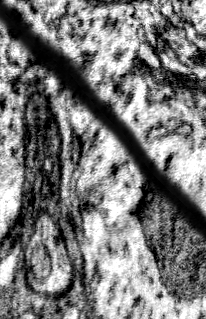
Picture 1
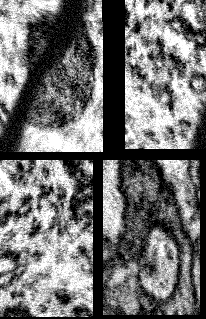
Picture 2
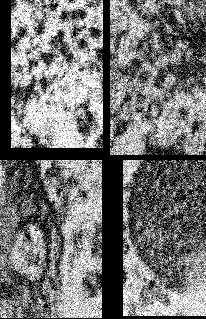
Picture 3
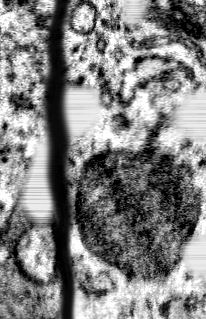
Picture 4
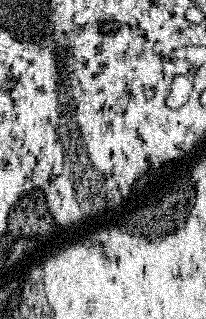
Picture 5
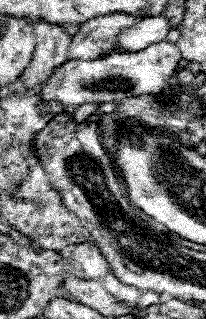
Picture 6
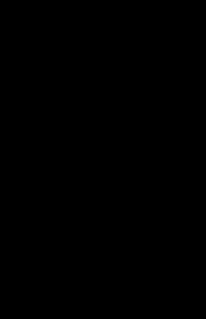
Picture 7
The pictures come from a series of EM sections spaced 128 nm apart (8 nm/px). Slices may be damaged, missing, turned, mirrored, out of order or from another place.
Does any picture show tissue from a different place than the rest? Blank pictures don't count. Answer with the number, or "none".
6

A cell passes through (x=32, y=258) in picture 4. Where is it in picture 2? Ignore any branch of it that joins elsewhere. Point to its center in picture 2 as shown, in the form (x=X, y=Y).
(x=161, y=253)

